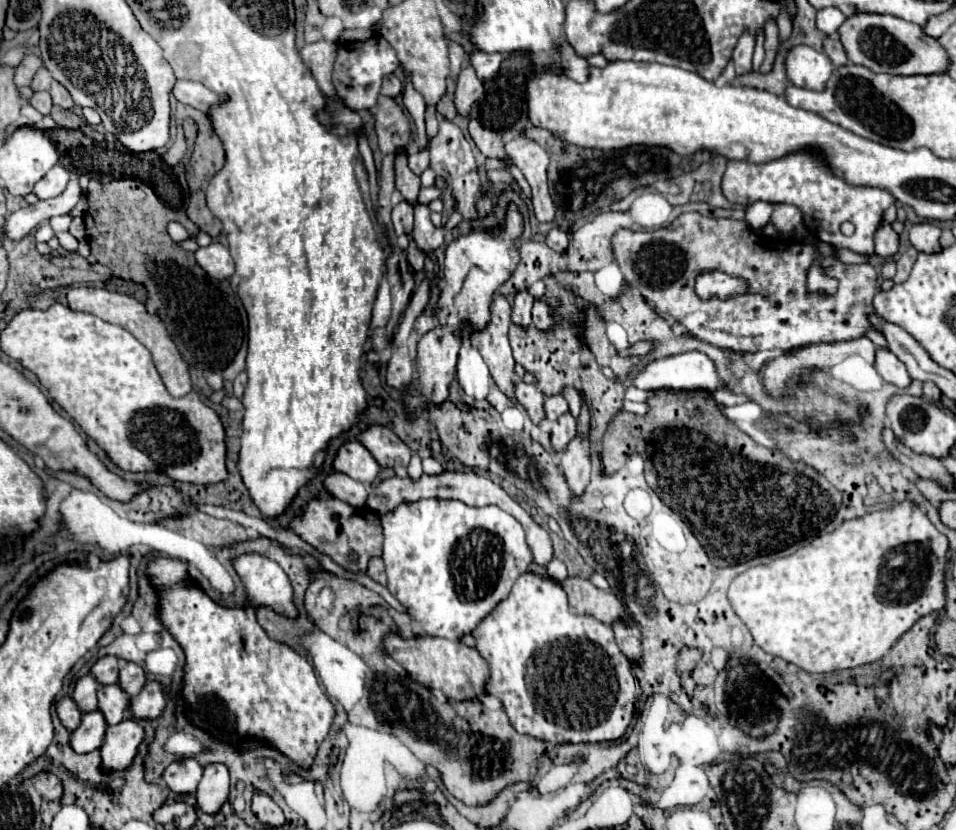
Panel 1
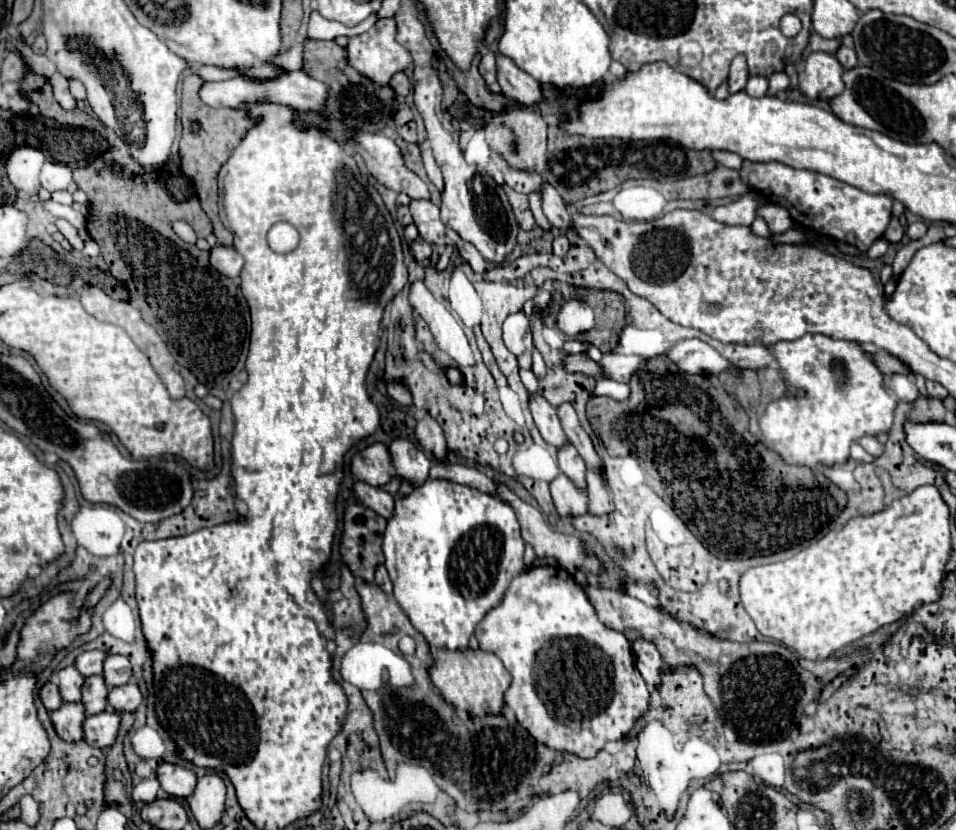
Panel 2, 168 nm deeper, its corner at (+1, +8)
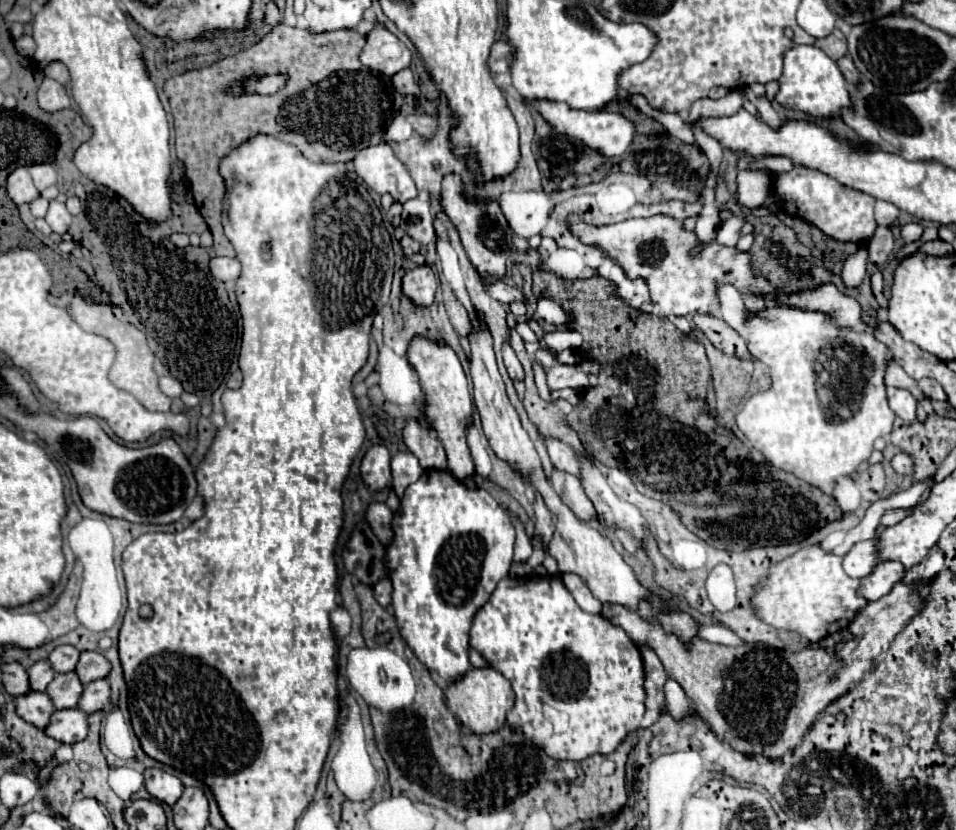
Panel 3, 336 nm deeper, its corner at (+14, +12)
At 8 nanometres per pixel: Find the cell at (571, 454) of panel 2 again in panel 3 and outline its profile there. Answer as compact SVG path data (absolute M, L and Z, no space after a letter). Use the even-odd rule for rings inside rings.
M554 469L554 475L552 475L550 481L552 481L554 491L570 507L570 511L574 511L574 515L580 521L586 521L586 523L588 521L596 521L594 505L590 503L590 499L586 497L580 481L574 475L568 475L568 473L562 473L562 471Z

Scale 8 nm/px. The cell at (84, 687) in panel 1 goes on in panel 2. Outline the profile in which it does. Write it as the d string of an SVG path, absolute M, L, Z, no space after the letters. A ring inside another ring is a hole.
M65 667L59 671L59 691L65 701L81 701L81 685L83 675L79 675L77 667Z

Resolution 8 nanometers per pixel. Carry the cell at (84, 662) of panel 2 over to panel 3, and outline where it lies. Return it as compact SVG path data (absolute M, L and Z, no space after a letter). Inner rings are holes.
M60 645L48 655L48 663L50 663L50 667L54 667L56 673L74 671L74 667L78 663L78 655L80 655L80 651L76 647Z

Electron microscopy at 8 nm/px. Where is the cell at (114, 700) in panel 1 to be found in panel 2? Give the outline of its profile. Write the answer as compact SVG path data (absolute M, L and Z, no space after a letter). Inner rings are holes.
M93 675L87 677L83 687L81 687L83 699L81 703L85 705L87 715L95 715L95 713L103 713L107 709L107 695L109 695L109 687L105 685L105 679L101 675Z

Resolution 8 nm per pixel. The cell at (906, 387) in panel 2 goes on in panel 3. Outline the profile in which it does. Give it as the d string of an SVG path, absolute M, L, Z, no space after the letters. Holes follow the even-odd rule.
M896 389L896 393L890 395L890 409L900 419L916 419L916 405L918 405L918 401L906 389Z

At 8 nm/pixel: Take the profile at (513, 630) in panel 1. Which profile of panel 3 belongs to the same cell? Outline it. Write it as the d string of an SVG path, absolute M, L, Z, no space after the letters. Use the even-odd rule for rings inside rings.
M560 577L502 579L488 603L474 617L470 645L512 683L516 703L508 713L508 723L518 727L552 759L582 761L596 753L608 755L628 733L640 727L646 711L640 647L602 615L584 613Z

